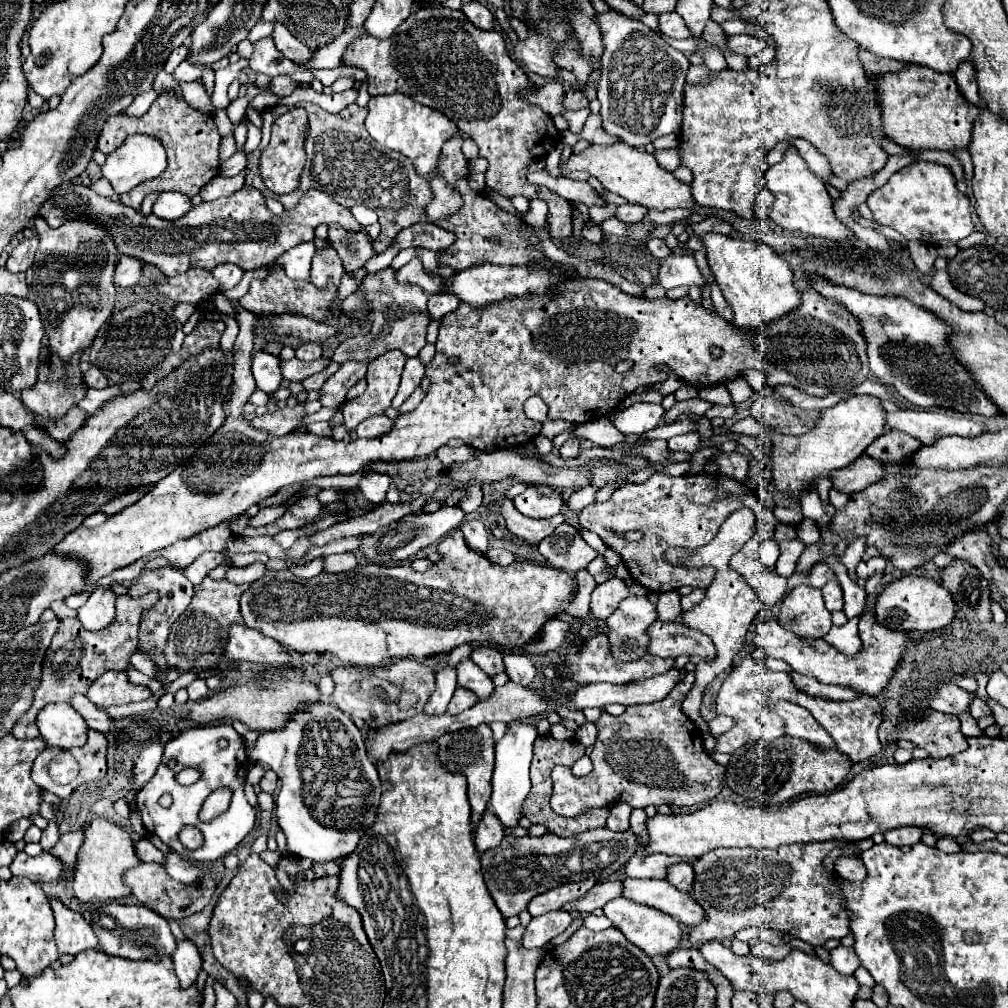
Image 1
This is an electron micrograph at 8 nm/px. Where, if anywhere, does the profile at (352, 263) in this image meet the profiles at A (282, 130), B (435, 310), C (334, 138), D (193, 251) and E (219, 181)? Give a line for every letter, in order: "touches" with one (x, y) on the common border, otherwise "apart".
A: apart
B: apart
C: touches (373, 248)
D: touches (345, 228)
E: apart

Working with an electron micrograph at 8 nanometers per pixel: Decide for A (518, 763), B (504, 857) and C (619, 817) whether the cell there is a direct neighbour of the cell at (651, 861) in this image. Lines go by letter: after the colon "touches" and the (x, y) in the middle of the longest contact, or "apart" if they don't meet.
A: apart
B: touches (630, 858)
C: apart

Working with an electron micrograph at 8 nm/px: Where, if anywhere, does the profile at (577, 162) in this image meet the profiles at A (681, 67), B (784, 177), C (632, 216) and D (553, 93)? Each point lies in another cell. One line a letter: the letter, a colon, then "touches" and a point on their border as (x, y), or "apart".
A: touches (631, 145)
B: apart
C: touches (639, 204)
D: apart

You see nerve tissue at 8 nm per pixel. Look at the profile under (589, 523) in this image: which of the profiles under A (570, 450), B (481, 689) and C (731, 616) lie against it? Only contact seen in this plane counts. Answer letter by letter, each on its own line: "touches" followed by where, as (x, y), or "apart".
A: apart
B: apart
C: touches (748, 583)

